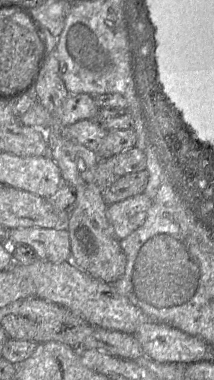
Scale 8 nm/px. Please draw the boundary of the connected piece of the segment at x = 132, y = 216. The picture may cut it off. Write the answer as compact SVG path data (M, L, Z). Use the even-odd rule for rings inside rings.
M139 194L108 205L107 218L113 227L115 237L123 240L138 229L144 223L152 203L151 198Z

